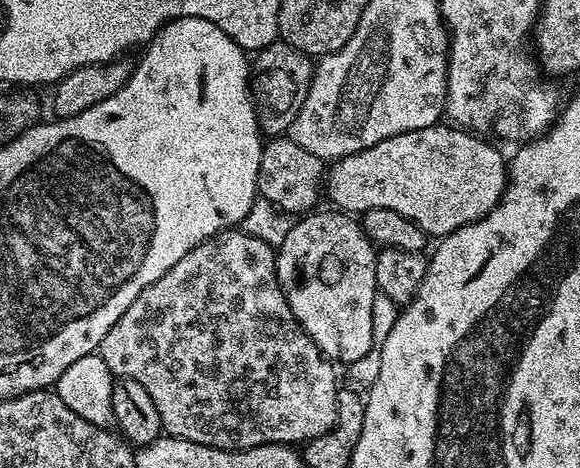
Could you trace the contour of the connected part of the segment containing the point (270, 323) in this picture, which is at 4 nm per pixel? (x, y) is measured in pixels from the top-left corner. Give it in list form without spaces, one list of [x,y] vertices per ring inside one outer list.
[[[223,230],[215,236],[209,236],[204,242],[190,248],[176,266],[172,266],[163,276],[156,278],[143,292],[138,295],[136,302],[120,314],[120,318],[104,334],[100,342],[97,355],[104,358],[108,370],[115,377],[135,380],[148,390],[148,398],[156,405],[156,414],[160,414],[160,422],[165,435],[184,438],[188,442],[200,442],[204,446],[223,448],[229,452],[235,452],[241,448],[252,446],[264,446],[265,444],[289,444],[301,445],[308,440],[314,440],[320,434],[324,434],[336,422],[336,398],[340,381],[334,377],[335,365],[323,356],[322,351],[312,342],[312,338],[298,325],[298,322],[288,302],[284,298],[282,288],[278,284],[276,274],[276,252],[268,242],[241,230]]]

